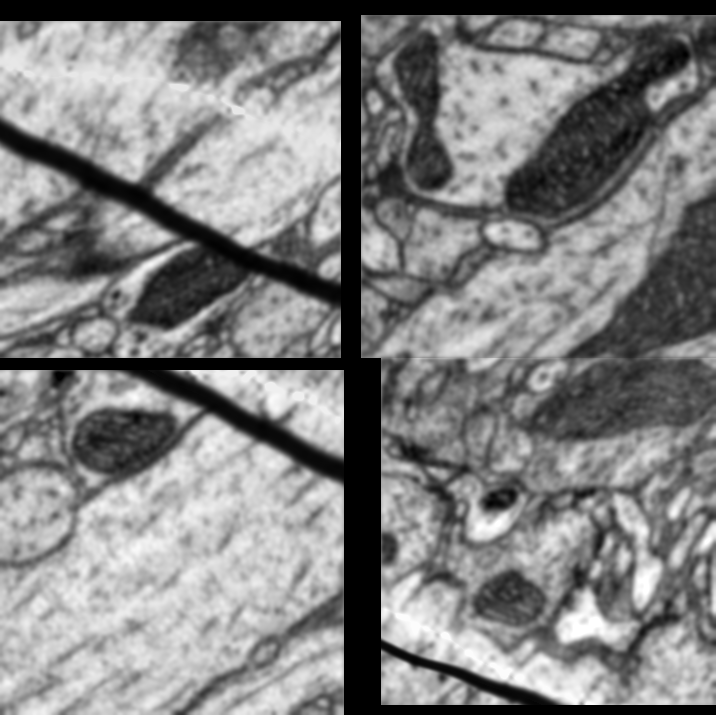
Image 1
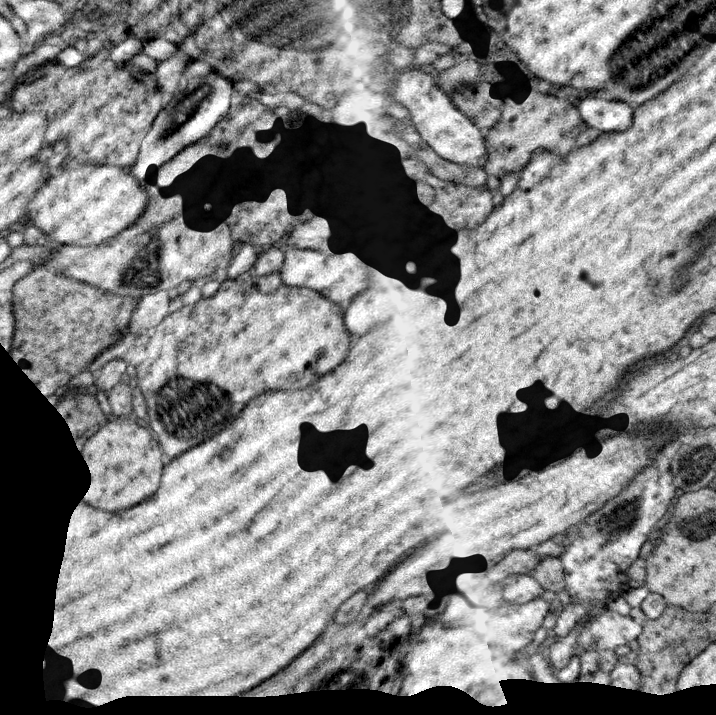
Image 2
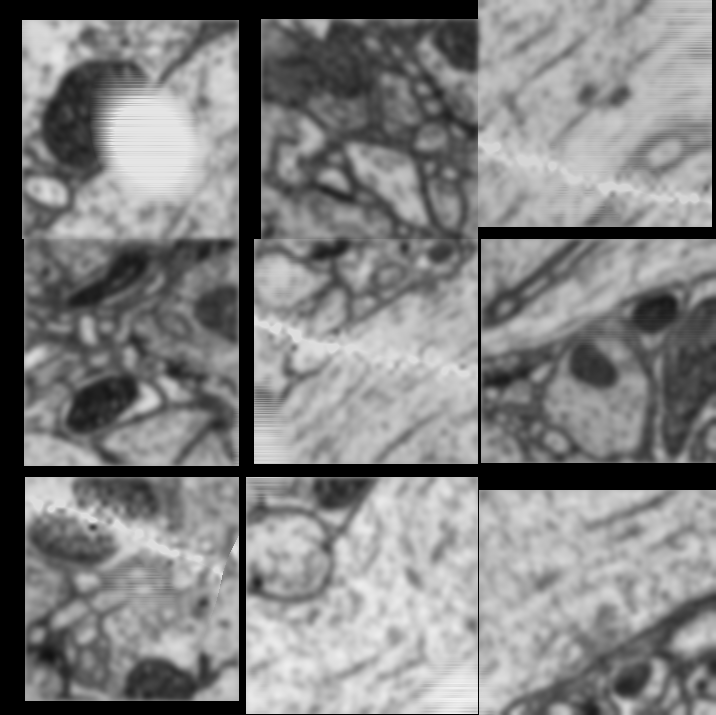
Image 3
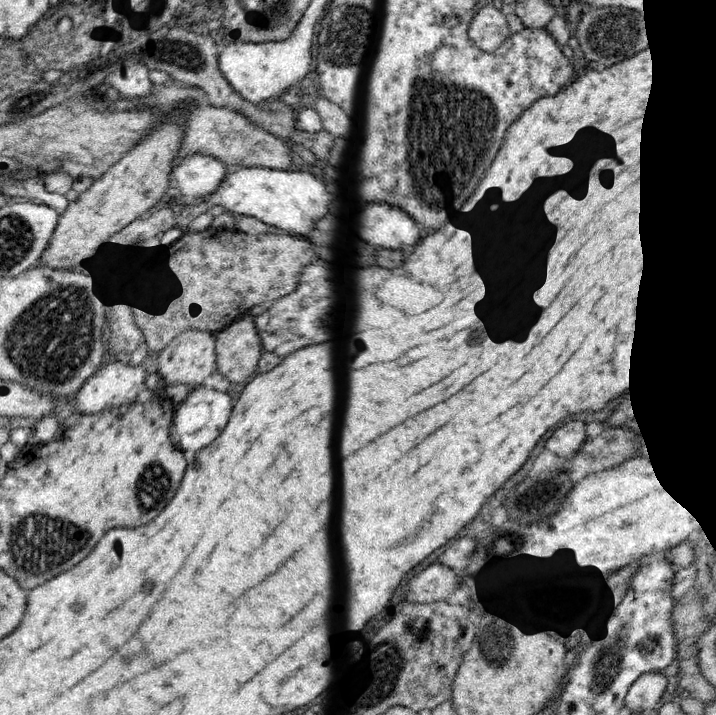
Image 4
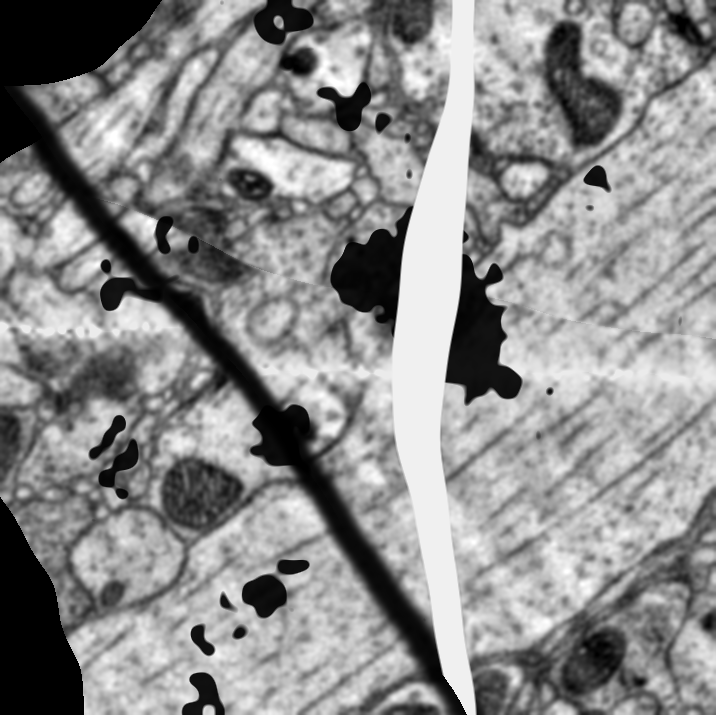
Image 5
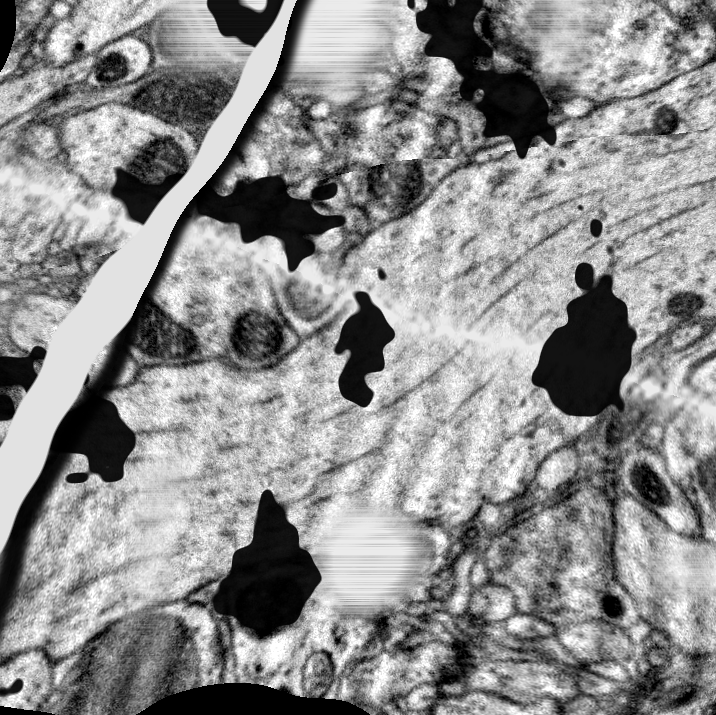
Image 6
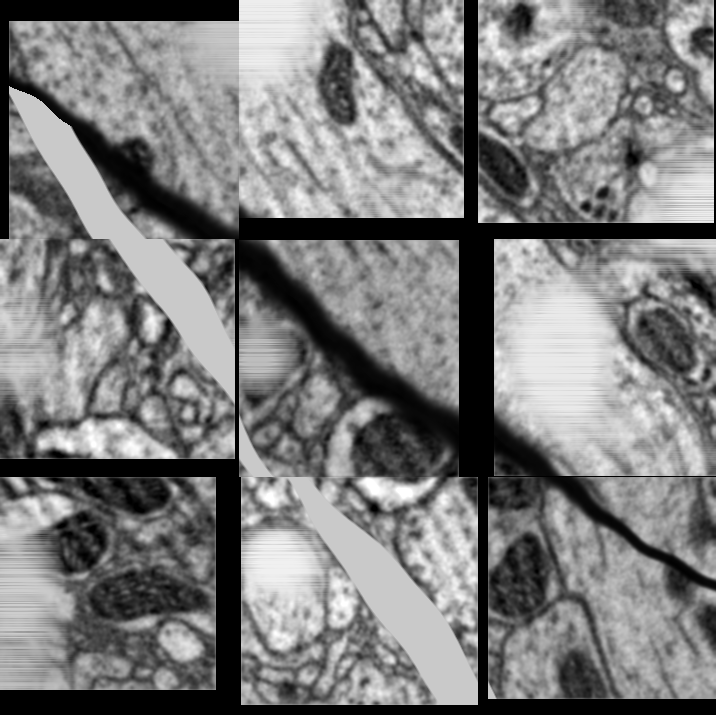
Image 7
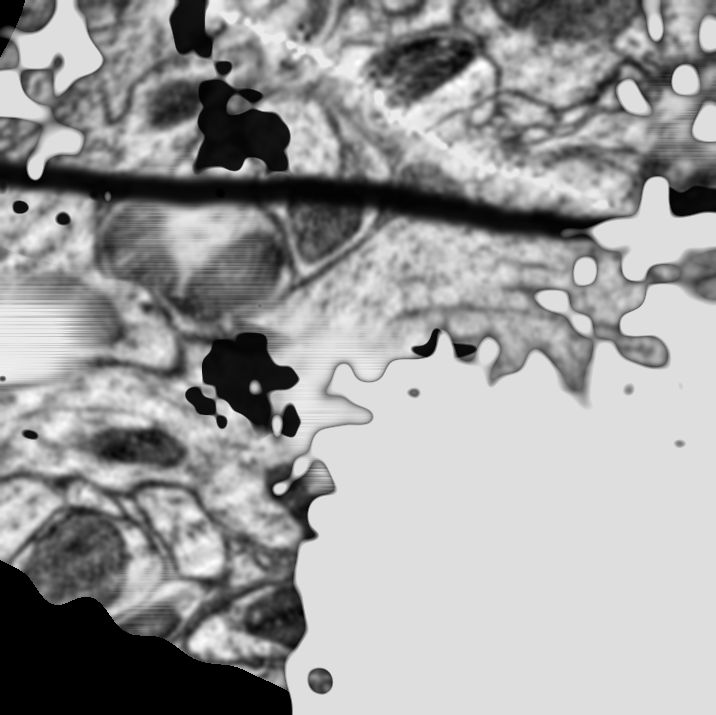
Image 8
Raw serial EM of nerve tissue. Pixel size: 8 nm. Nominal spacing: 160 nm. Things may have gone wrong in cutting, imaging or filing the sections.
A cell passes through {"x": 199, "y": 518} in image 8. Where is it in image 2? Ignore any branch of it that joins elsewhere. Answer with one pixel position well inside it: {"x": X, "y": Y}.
{"x": 444, "y": 667}

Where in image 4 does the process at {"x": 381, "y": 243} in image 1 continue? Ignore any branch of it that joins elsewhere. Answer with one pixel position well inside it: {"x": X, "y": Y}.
{"x": 279, "y": 197}

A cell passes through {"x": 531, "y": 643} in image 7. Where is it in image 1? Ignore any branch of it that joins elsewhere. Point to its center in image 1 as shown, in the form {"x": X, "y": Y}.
{"x": 28, "y": 511}

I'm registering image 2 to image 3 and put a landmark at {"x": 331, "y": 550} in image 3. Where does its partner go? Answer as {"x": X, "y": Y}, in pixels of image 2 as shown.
{"x": 163, "y": 468}

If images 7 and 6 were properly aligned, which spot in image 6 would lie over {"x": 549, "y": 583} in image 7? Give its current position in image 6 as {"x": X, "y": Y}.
{"x": 157, "y": 361}

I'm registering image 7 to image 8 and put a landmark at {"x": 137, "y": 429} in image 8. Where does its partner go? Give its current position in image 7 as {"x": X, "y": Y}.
{"x": 661, "y": 595}

